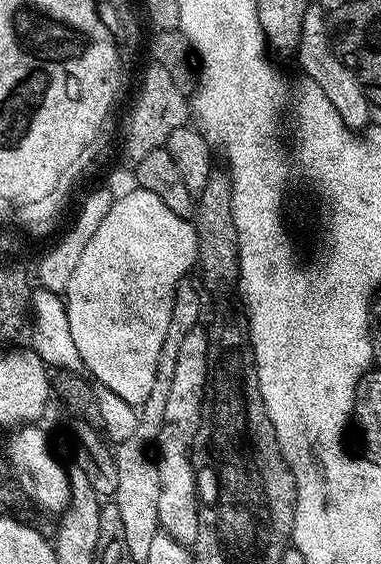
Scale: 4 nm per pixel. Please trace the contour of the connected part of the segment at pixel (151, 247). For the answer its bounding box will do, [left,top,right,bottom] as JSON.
[64,188,198,408]

